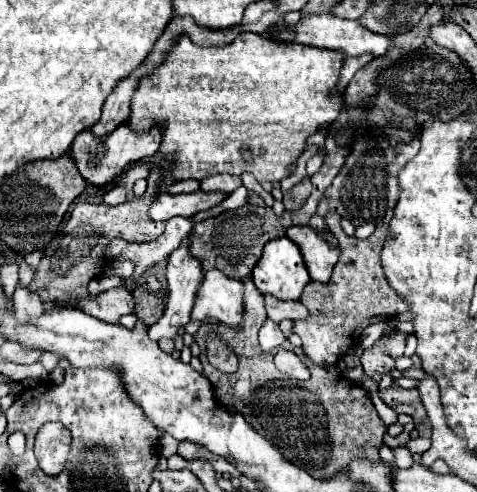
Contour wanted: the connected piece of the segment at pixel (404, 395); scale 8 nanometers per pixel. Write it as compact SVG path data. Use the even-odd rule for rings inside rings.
M392 385L386 393L380 393L380 397L396 413L412 415L420 437L430 437L430 421L416 389L402 389L400 385Z

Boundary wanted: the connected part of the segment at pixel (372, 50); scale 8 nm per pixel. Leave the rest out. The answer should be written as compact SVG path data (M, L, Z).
M322 13L322 15L312 15L304 21L298 21L296 25L292 25L292 29L296 31L294 41L302 43L302 45L312 45L312 47L320 47L320 49L332 49L332 51L342 51L346 55L362 55L362 53L370 53L372 57L382 57L390 45L392 45L392 37L388 35L378 35L372 33L370 29L366 29L364 25L360 25L358 21L350 21L350 19L342 19L336 17L332 13Z

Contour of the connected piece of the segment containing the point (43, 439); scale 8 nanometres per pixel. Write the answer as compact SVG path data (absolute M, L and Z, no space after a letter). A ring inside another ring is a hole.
M44 423L36 435L34 453L44 473L58 475L64 471L68 451L72 445L72 435L62 423Z

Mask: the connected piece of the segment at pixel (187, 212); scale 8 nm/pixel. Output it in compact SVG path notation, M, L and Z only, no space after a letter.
M194 191L194 193L182 193L182 195L168 195L158 193L152 199L152 205L148 207L148 219L152 221L168 221L176 215L180 217L192 217L198 211L206 211L214 205L218 205L226 193L206 193L206 191Z

